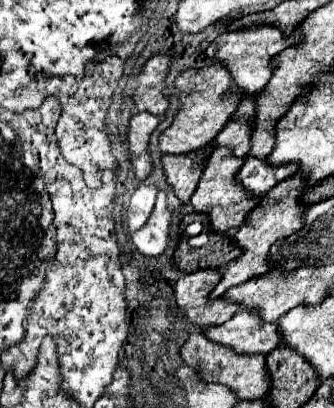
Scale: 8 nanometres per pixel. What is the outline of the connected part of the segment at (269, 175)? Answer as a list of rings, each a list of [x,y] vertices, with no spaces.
[[[245,159],[245,165],[241,167],[237,179],[241,183],[245,183],[243,187],[247,187],[247,191],[265,195],[279,181],[283,181],[295,173],[297,173],[297,167],[293,167],[293,163],[289,163],[289,167],[285,167],[285,165],[269,167],[269,163],[265,163],[265,159]]]

